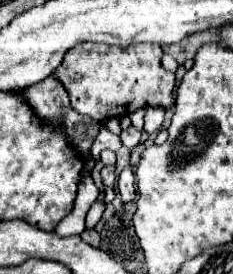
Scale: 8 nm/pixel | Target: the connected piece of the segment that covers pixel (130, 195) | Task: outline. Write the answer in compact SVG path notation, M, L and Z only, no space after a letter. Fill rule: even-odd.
M130 165L124 167L122 173L118 175L118 183L116 183L116 187L118 187L118 193L120 193L120 197L122 197L124 203L126 203L126 201L134 201L134 197L136 197L136 189L134 189L134 173L132 173Z

